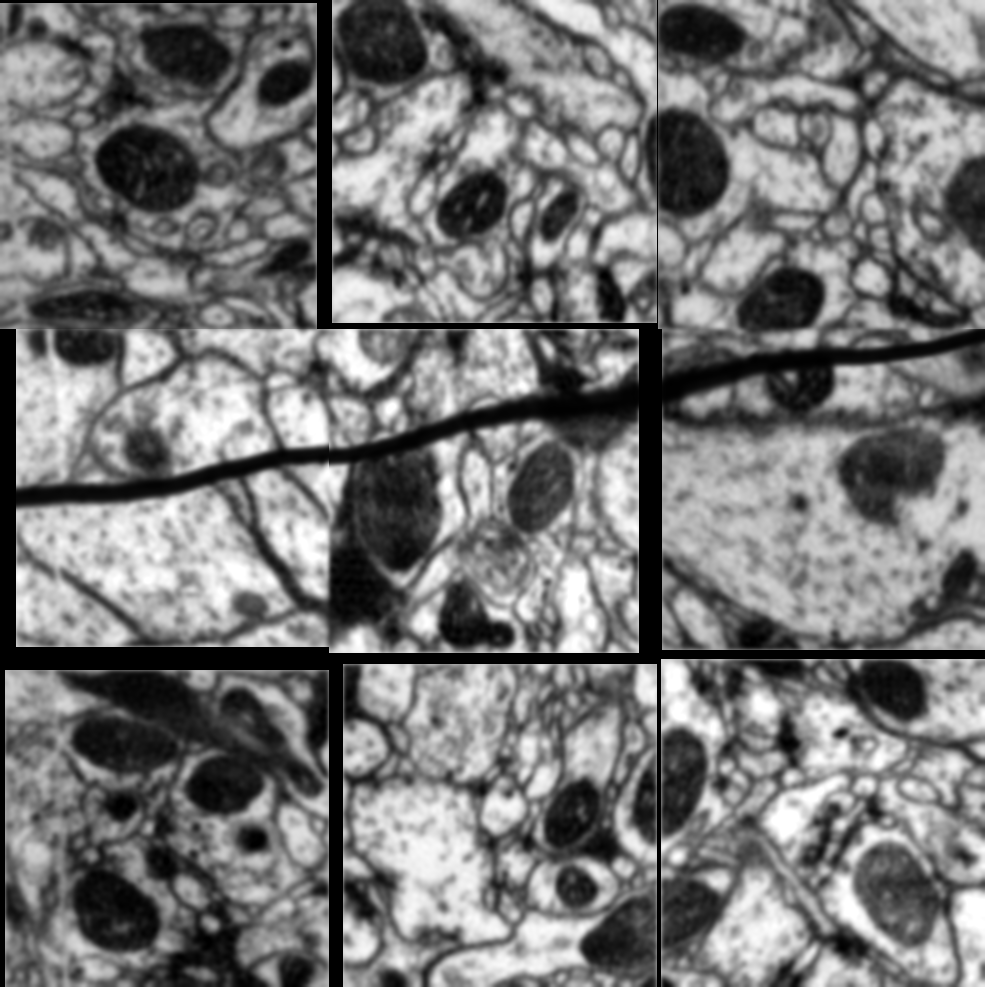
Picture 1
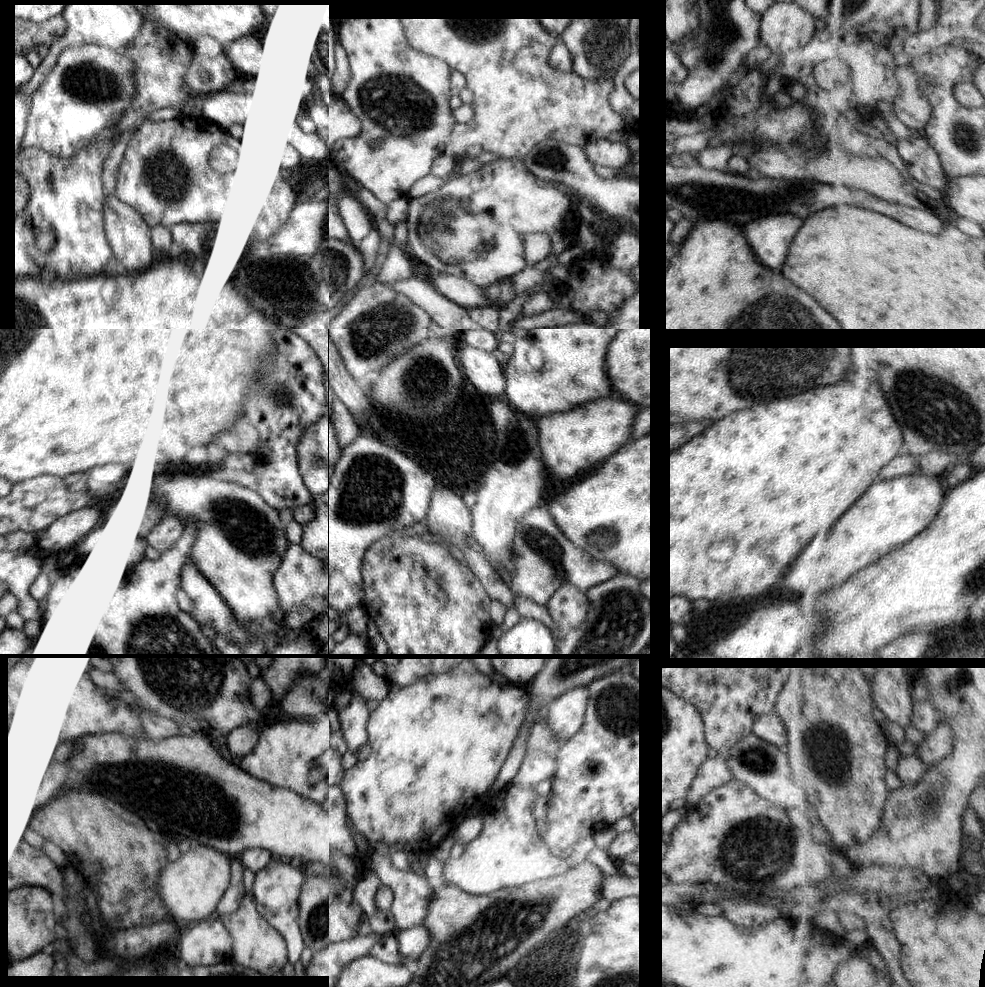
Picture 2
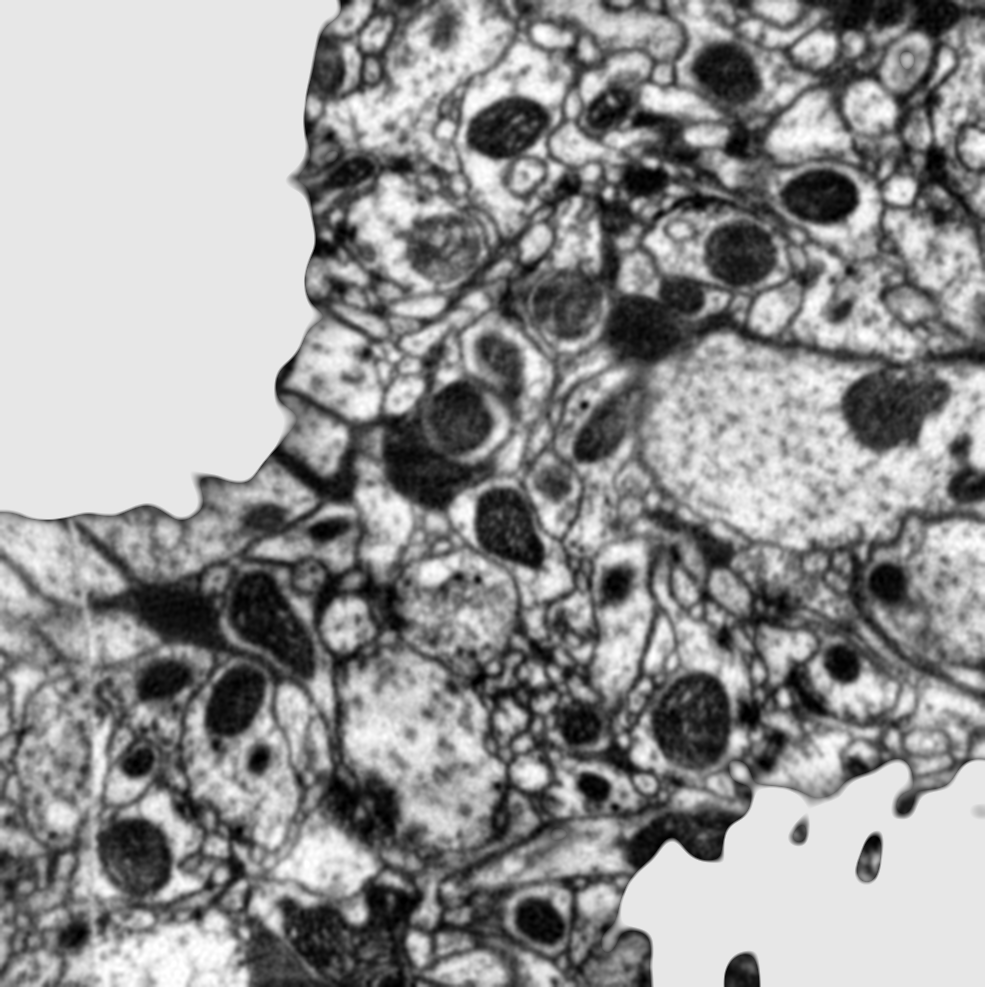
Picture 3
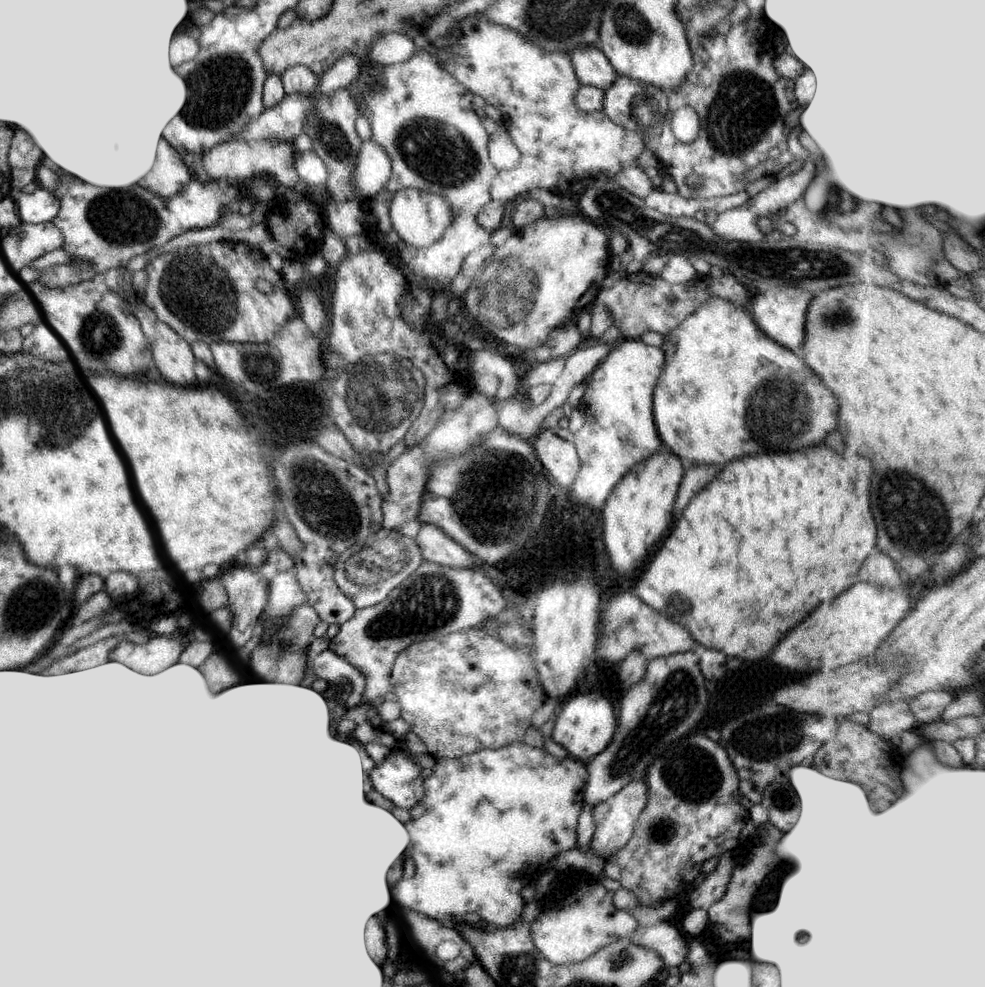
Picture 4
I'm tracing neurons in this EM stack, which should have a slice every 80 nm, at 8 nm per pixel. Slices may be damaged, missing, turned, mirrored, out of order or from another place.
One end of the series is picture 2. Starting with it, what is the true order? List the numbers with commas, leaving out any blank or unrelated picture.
2, 3, 4, 1

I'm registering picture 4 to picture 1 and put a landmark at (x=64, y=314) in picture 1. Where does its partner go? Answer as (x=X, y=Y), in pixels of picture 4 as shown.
(x=825, y=275)

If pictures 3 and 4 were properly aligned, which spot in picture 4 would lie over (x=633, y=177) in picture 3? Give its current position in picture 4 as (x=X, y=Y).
(x=303, y=219)

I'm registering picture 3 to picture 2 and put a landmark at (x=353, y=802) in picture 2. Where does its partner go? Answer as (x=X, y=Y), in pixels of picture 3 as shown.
(x=495, y=800)

